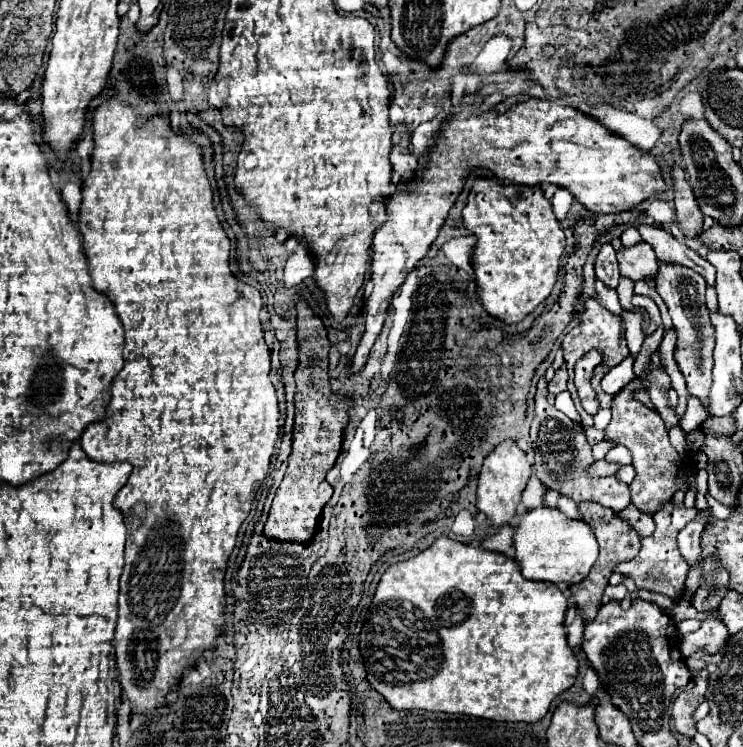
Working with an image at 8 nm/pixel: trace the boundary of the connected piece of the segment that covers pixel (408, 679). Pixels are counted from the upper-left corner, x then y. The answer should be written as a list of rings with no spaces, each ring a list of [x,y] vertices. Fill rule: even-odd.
[[[438,537],[420,555],[390,565],[378,581],[376,593],[374,593],[368,613],[366,613],[366,621],[360,631],[360,655],[364,661],[366,673],[368,673],[368,683],[394,709],[424,709],[424,711],[436,711],[436,713],[460,713],[460,715],[494,719],[494,721],[524,721],[524,723],[540,721],[548,713],[550,703],[560,693],[570,689],[578,675],[578,661],[574,657],[574,651],[566,643],[566,633],[564,633],[564,625],[562,625],[566,607],[568,607],[566,595],[558,589],[558,585],[524,579],[520,575],[518,563],[514,559],[506,557],[504,553],[492,553],[492,551],[464,545],[460,541],[452,541],[448,537]]]

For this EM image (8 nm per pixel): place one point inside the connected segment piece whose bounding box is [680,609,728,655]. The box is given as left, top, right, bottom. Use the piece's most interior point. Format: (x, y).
(711, 637)

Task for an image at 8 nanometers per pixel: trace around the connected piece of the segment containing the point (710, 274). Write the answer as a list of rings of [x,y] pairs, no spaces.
[[[638,225],[638,233],[642,235],[642,239],[646,243],[652,245],[658,261],[680,263],[680,265],[692,267],[696,273],[700,273],[706,279],[708,285],[714,285],[716,269],[706,259],[702,259],[696,251],[692,251],[690,247],[680,243],[670,231],[666,231],[664,227],[658,227],[658,225]]]

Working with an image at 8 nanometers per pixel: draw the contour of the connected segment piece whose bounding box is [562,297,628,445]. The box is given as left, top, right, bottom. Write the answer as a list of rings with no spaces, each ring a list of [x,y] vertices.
[[[588,297],[586,303],[584,303],[584,307],[586,307],[586,309],[584,309],[584,313],[582,313],[582,319],[580,319],[578,325],[576,325],[574,329],[570,329],[570,333],[564,337],[564,341],[562,341],[562,349],[564,349],[564,359],[566,359],[566,363],[568,363],[568,391],[574,401],[576,411],[578,411],[580,417],[582,417],[582,427],[584,427],[584,433],[586,433],[588,443],[590,443],[590,445],[596,445],[596,443],[600,443],[600,441],[604,439],[604,431],[598,431],[598,429],[594,427],[594,423],[592,423],[592,415],[588,415],[588,413],[584,411],[584,407],[581,405],[574,384],[574,379],[572,379],[572,375],[574,375],[574,365],[576,365],[578,359],[582,359],[582,357],[584,357],[588,351],[592,351],[592,349],[596,349],[596,351],[600,351],[600,353],[604,355],[602,363],[594,369],[591,384],[594,391],[598,393],[600,407],[610,407],[610,403],[612,403],[612,395],[608,395],[608,393],[602,391],[600,379],[604,377],[604,373],[608,373],[608,369],[616,367],[616,365],[628,355],[628,347],[626,347],[626,339],[624,339],[624,323],[622,323],[622,319],[620,319],[618,315],[614,315],[614,313],[610,313],[606,307],[602,307],[600,301],[598,301],[596,297]]]

